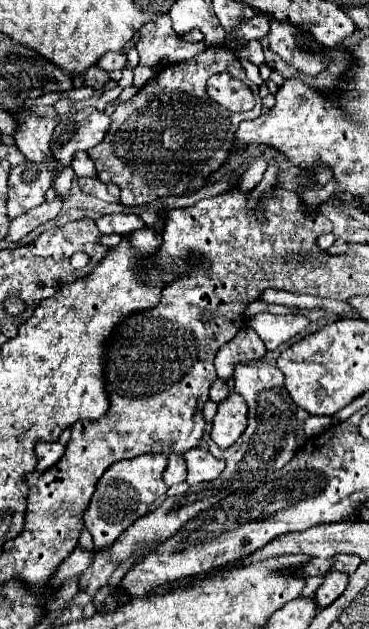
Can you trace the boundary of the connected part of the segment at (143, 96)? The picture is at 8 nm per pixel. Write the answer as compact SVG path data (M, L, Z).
M208 47L204 53L196 55L186 63L170 63L160 69L130 101L124 101L112 113L112 125L96 147L88 151L90 159L96 165L100 181L114 181L120 185L122 195L120 203L128 207L150 205L158 201L166 201L168 197L184 197L194 195L204 187L210 173L220 169L222 163L234 149L234 135L240 121L252 117L250 113L230 113L218 103L214 103L206 95L208 77L222 71L238 71L238 79L250 83L246 73L238 61L226 47Z

